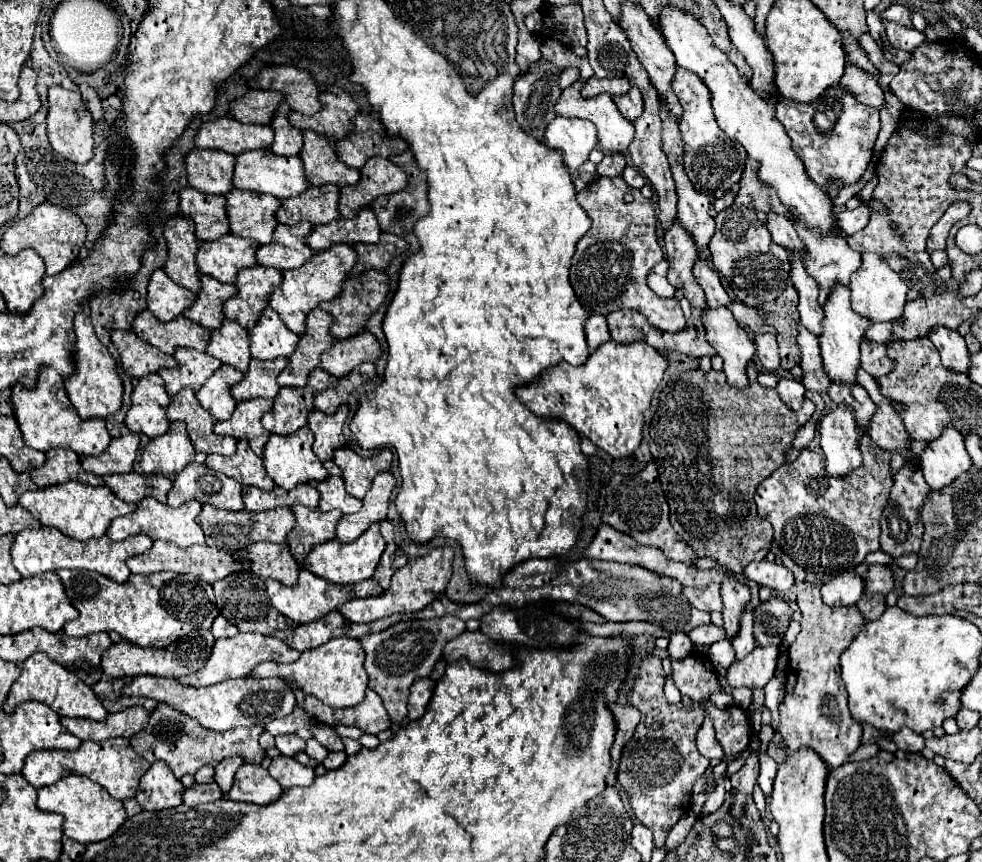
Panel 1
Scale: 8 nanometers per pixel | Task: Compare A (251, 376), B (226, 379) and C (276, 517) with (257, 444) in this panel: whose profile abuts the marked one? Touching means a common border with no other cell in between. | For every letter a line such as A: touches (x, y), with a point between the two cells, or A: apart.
A: touches (256, 397)
B: touches (230, 416)
C: apart

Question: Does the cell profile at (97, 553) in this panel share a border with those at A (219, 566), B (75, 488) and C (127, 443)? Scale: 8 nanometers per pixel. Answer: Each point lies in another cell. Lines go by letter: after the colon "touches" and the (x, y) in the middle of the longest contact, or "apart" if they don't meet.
A: touches (135, 555)
B: touches (71, 537)
C: apart

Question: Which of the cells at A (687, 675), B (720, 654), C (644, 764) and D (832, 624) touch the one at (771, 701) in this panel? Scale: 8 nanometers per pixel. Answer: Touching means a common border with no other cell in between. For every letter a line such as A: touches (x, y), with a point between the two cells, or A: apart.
A: apart
B: apart
C: apart
D: touches (780, 703)

